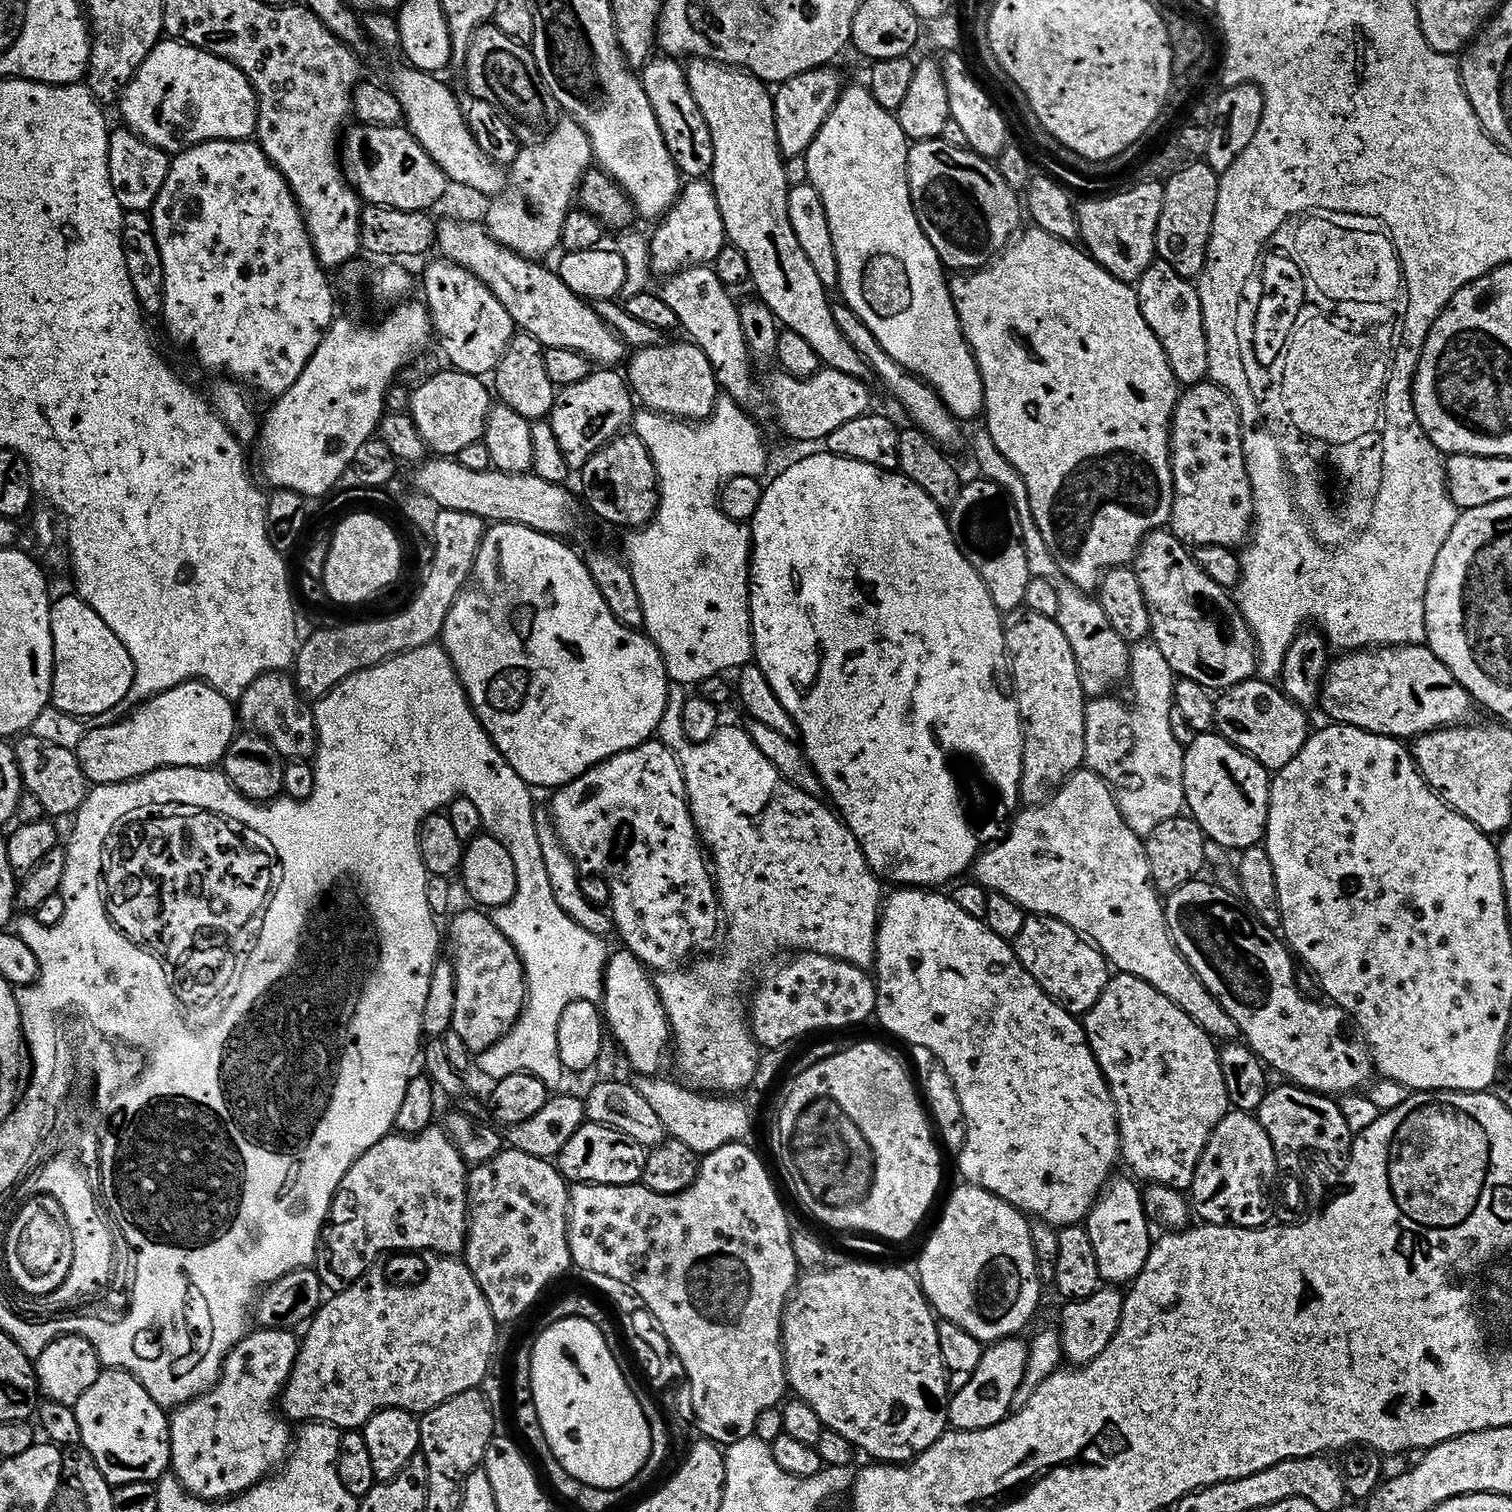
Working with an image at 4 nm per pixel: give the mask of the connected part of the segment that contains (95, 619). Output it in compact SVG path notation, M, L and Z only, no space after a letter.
M83 599L60 600L52 604L52 636L57 643L56 666L52 673L51 707L66 717L104 716L112 712L132 692L138 673L126 646L110 626Z

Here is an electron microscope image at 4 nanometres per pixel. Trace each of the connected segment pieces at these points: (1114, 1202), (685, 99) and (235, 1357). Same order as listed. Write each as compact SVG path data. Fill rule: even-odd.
M1131 1179L1114 1180L1093 1203L1086 1217L1086 1231L1096 1251L1101 1277L1106 1281L1110 1276L1116 1276L1113 1285L1128 1286L1142 1274L1152 1253L1154 1235L1148 1229L1150 1217L1146 1211L1146 1200L1135 1188L1137 1185Z
M676 58L656 59L649 59L643 65L642 81L646 90L646 98L650 98L654 114L657 115L662 138L679 171L685 177L707 177L711 173L714 162L714 146L710 138L710 126L706 126L706 118L702 110L698 110L698 102L694 102L694 94L688 88L685 65L680 65L683 63Z
M278 1329L253 1330L242 1338L224 1357L218 1379L203 1395L187 1404L181 1404L170 1416L170 1443L172 1446L171 1471L181 1488L189 1496L205 1502L225 1502L240 1497L240 1490L247 1490L273 1475L278 1460L289 1455L294 1436L276 1417L272 1407L280 1391L289 1387L298 1364L298 1347L289 1339L290 1333Z

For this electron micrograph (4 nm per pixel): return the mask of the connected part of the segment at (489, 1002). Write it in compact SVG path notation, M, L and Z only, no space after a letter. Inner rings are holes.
M472 920L464 928L464 936L468 941L460 948L461 966L458 966L456 976L456 1004L450 1028L474 1054L492 1048L504 1036L505 1031L516 1023L523 1012L527 997L527 985L519 955L508 950L505 956L496 960L492 932L494 936L494 924L492 928L490 921Z

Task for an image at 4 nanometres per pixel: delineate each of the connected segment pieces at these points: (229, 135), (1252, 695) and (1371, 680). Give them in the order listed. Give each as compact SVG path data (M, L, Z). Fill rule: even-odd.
M171 38L161 39L160 43L150 50L150 54L142 62L142 66L132 77L132 81L124 87L122 95L119 97L120 112L124 115L124 120L129 129L140 136L146 143L152 144L155 148L172 150L179 140L185 140L185 145L205 144L208 140L234 140L237 142L248 142L257 135L256 121L258 119L258 97L255 90L252 89L252 83L248 80L248 75L241 68L234 67L229 60L223 60L220 56L215 56L209 52L203 52L201 48L195 48L189 44L183 44L181 40Z
M1245 682L1229 688L1216 701L1216 728L1219 735L1253 756L1269 773L1280 774L1295 765L1296 753L1308 741L1308 716L1292 700L1287 700L1272 684Z
M1423 647L1388 648L1381 656L1376 652L1360 652L1357 656L1346 657L1340 672L1334 673L1324 688L1324 708L1336 719L1333 721L1365 732L1397 738L1416 738L1439 729L1443 724L1459 725L1463 721L1460 719L1474 708L1472 695L1448 673L1443 659L1432 653L1431 647Z

